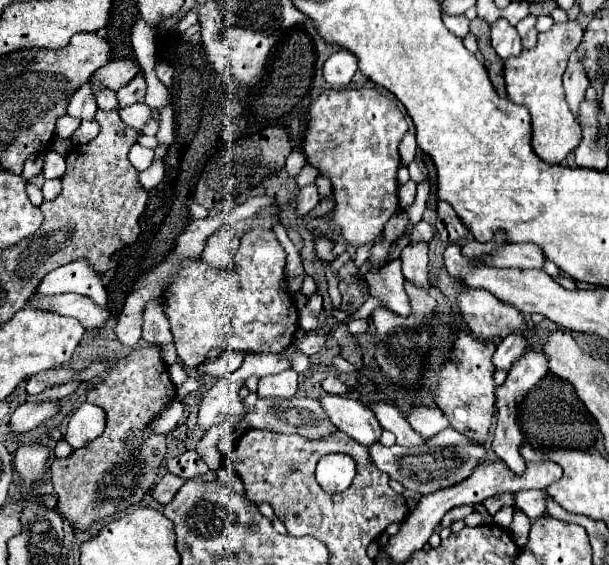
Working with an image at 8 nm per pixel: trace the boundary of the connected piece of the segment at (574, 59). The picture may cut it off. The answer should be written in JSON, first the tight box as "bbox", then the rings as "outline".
{"bbox":[564,52,590,116],"outline":[[[572,52],[568,58],[566,72],[564,72],[564,92],[566,92],[566,100],[568,100],[568,106],[574,116],[578,116],[578,106],[580,106],[580,100],[584,98],[584,92],[588,86],[590,86],[590,82],[586,78],[582,60],[578,60],[578,56],[574,56],[574,52]]]}

